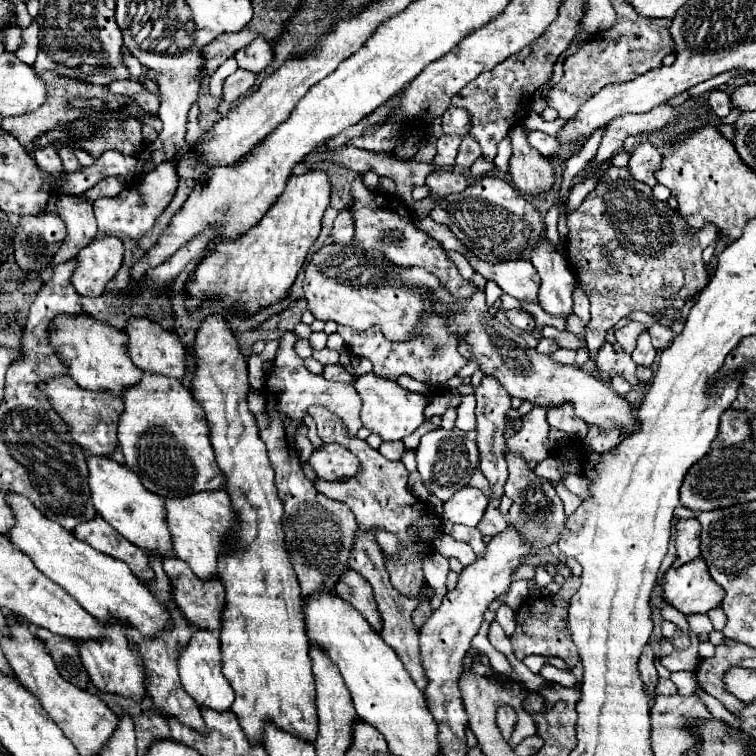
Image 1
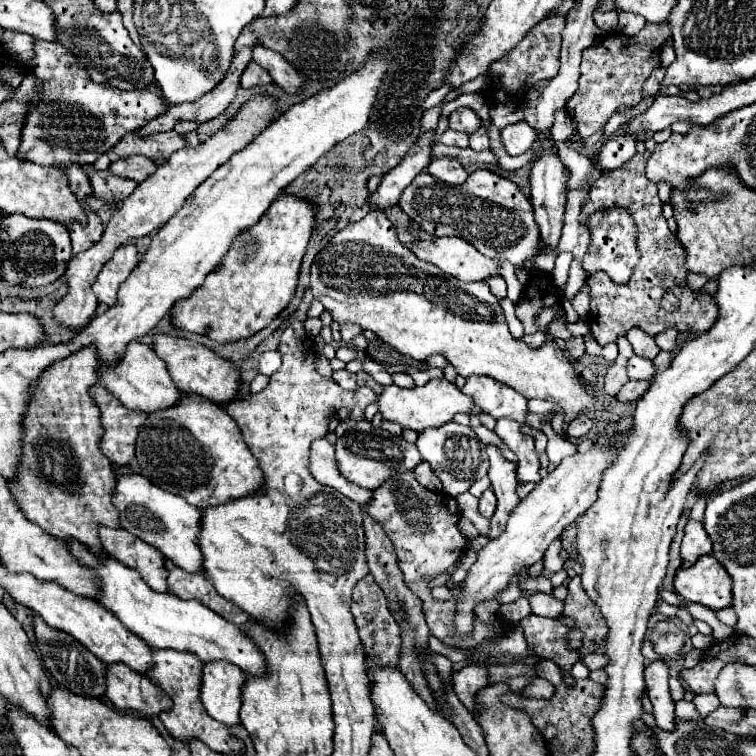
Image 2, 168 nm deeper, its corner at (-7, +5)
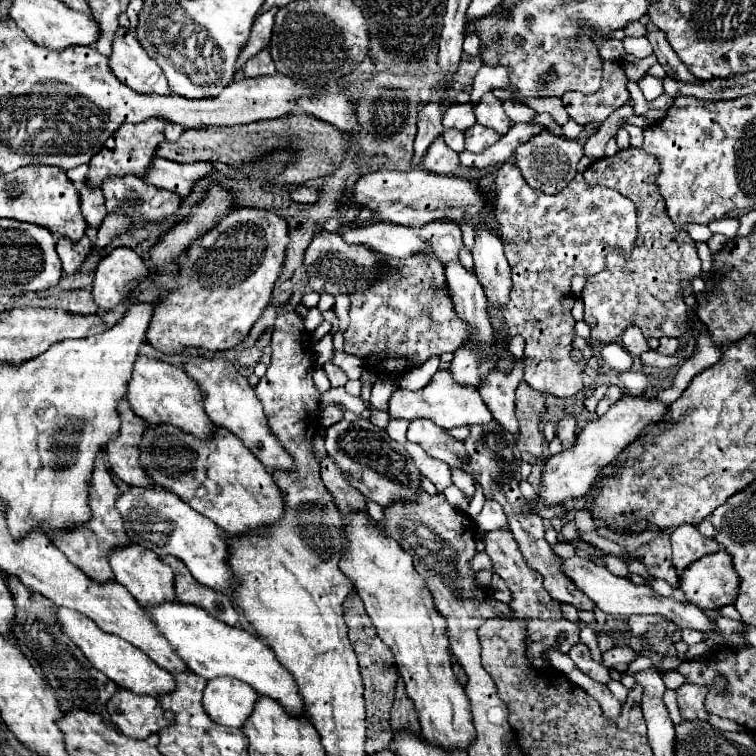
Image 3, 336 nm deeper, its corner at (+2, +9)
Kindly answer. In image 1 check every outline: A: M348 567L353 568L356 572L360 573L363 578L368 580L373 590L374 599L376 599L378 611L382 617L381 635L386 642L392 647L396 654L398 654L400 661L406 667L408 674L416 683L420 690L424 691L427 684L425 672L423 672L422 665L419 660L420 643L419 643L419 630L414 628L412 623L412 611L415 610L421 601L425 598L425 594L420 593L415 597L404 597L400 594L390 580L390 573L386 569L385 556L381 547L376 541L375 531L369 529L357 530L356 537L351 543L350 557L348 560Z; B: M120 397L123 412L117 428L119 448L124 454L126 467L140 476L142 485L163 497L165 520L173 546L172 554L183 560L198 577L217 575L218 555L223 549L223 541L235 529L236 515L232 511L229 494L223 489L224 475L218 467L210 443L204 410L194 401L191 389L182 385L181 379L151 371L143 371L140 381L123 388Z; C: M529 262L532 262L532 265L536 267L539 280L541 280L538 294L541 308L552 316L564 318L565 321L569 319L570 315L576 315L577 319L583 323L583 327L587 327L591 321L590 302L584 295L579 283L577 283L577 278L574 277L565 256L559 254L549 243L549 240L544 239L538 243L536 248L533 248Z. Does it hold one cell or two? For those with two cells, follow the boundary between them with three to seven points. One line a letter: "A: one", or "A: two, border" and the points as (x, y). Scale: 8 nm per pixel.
A: one
B: two, border (222, 489), (209, 489), (187, 495), (163, 497)
C: two, border (576, 282), (573, 293), (573, 314)

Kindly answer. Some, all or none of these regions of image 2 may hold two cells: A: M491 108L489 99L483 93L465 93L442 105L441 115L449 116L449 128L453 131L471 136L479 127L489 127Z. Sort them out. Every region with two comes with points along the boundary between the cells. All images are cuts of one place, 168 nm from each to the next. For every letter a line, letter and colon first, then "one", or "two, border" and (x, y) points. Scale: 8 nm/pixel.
A: two, border (449, 116), (455, 109), (461, 106), (468, 106), (480, 118), (482, 125)

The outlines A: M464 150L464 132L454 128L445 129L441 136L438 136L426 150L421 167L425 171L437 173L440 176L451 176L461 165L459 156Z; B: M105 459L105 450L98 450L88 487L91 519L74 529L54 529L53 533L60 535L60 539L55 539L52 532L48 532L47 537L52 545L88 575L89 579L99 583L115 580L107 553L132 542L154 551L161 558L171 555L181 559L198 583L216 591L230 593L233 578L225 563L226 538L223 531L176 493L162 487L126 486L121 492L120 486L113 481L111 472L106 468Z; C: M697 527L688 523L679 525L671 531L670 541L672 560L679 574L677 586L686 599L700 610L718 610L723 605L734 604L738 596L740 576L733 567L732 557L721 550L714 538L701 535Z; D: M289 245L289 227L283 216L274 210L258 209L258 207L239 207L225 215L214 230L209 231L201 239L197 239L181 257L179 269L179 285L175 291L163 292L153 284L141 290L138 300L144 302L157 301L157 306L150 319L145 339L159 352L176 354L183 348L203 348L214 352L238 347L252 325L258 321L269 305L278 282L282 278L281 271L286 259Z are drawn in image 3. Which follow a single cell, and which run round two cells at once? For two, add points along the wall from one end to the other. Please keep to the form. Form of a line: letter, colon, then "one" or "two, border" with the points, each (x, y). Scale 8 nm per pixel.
A: two, border (441, 136), (449, 146), (459, 155)
B: two, border (121, 492), (115, 498), (114, 506), (119, 512), (129, 541)
C: two, border (720, 550), (697, 558), (679, 574)
D: one

